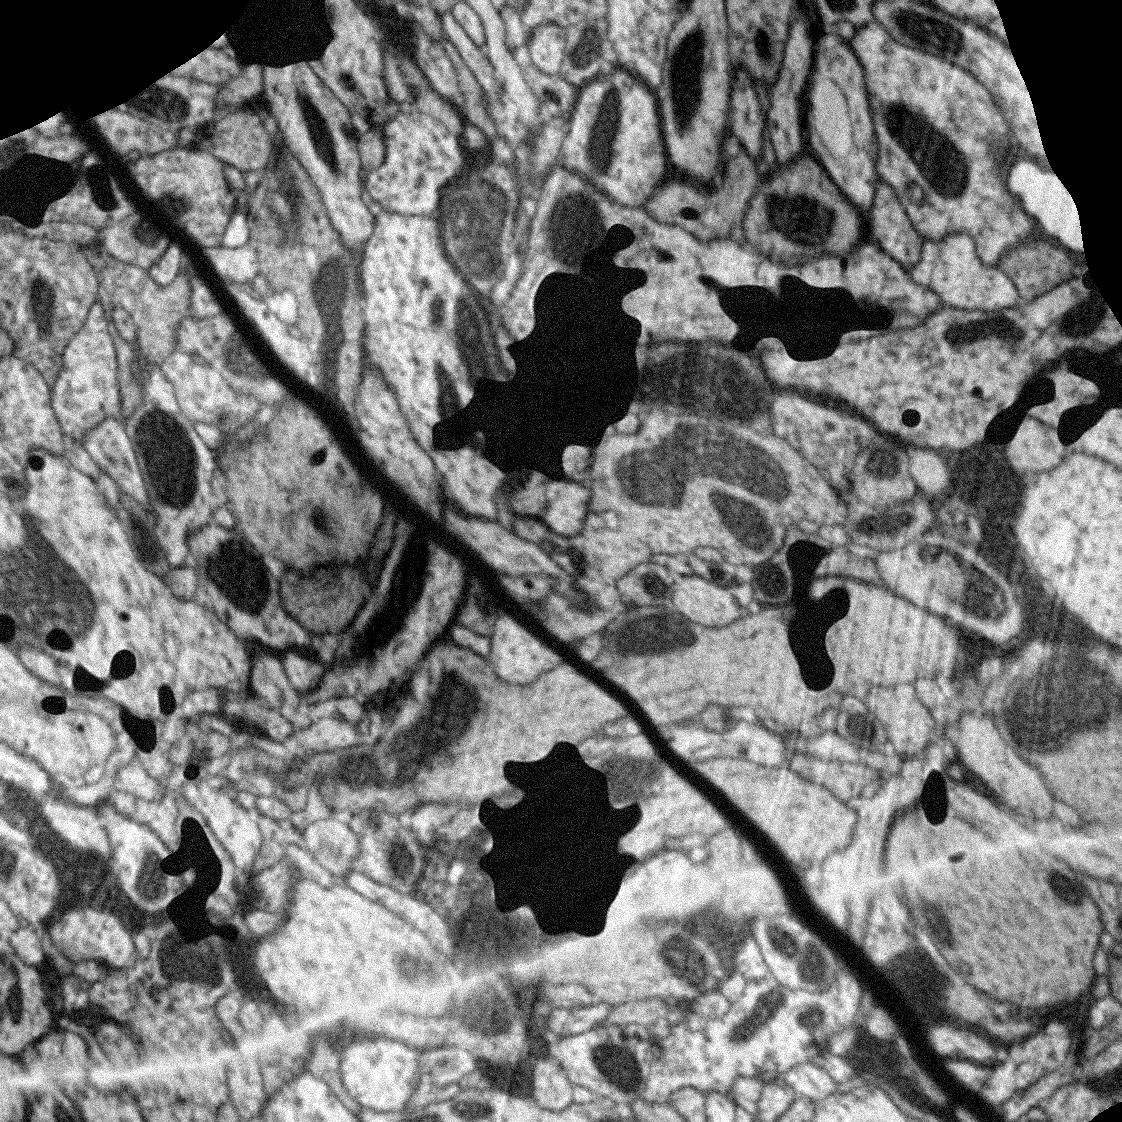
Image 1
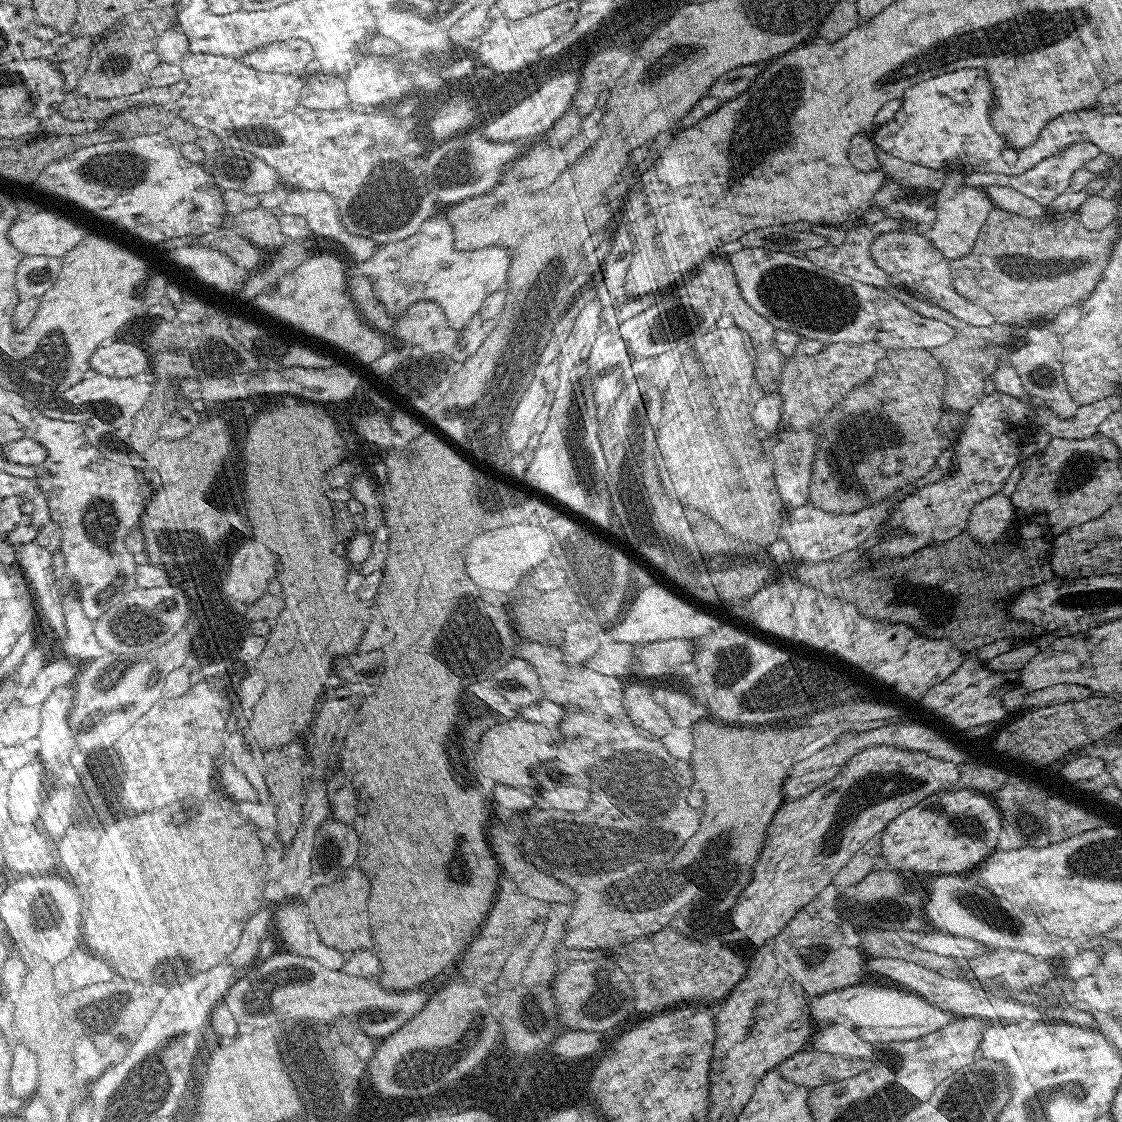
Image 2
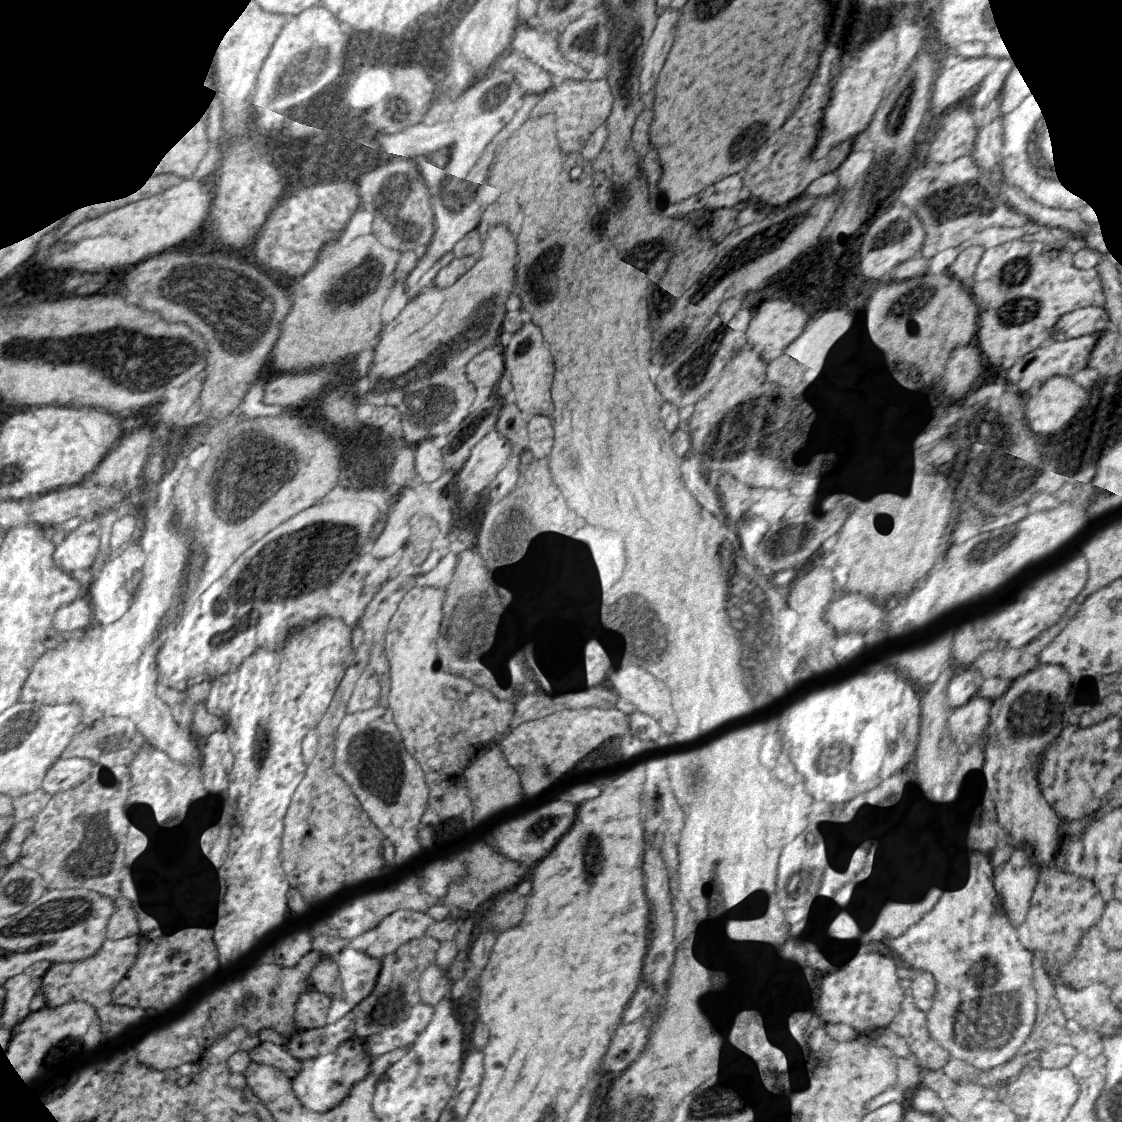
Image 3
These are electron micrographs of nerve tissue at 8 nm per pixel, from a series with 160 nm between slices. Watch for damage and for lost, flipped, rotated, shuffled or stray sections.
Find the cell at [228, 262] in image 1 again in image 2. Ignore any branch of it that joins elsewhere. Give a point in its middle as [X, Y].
[991, 520]

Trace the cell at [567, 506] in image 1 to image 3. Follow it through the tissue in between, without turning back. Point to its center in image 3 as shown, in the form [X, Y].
[428, 462]

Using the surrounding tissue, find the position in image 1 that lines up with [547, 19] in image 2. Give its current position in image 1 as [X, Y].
[11, 865]

